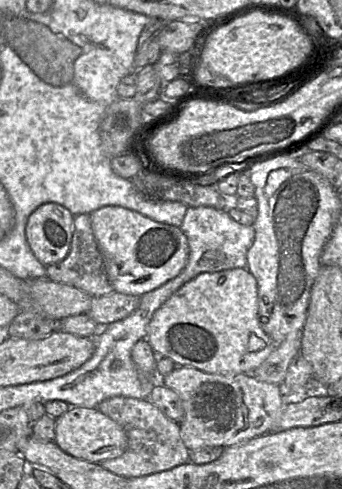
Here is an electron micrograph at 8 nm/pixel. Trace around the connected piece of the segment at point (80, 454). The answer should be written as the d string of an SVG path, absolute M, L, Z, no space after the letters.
M71 407L56 419L55 443L65 453L90 463L98 463L120 457L127 448L127 435L114 420L97 408Z

